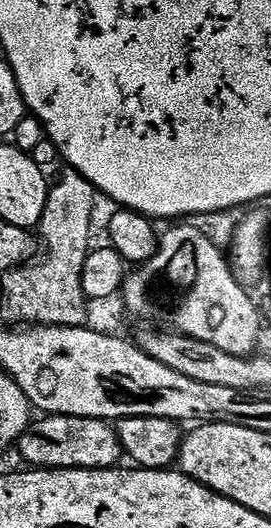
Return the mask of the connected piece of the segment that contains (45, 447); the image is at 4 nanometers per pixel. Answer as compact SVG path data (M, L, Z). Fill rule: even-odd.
M46 416L43 422L22 435L16 443L16 450L22 453L26 462L34 466L47 466L47 471L55 470L113 470L123 461L124 451L122 441L118 439L118 431L109 421L92 418L63 418L61 416Z

